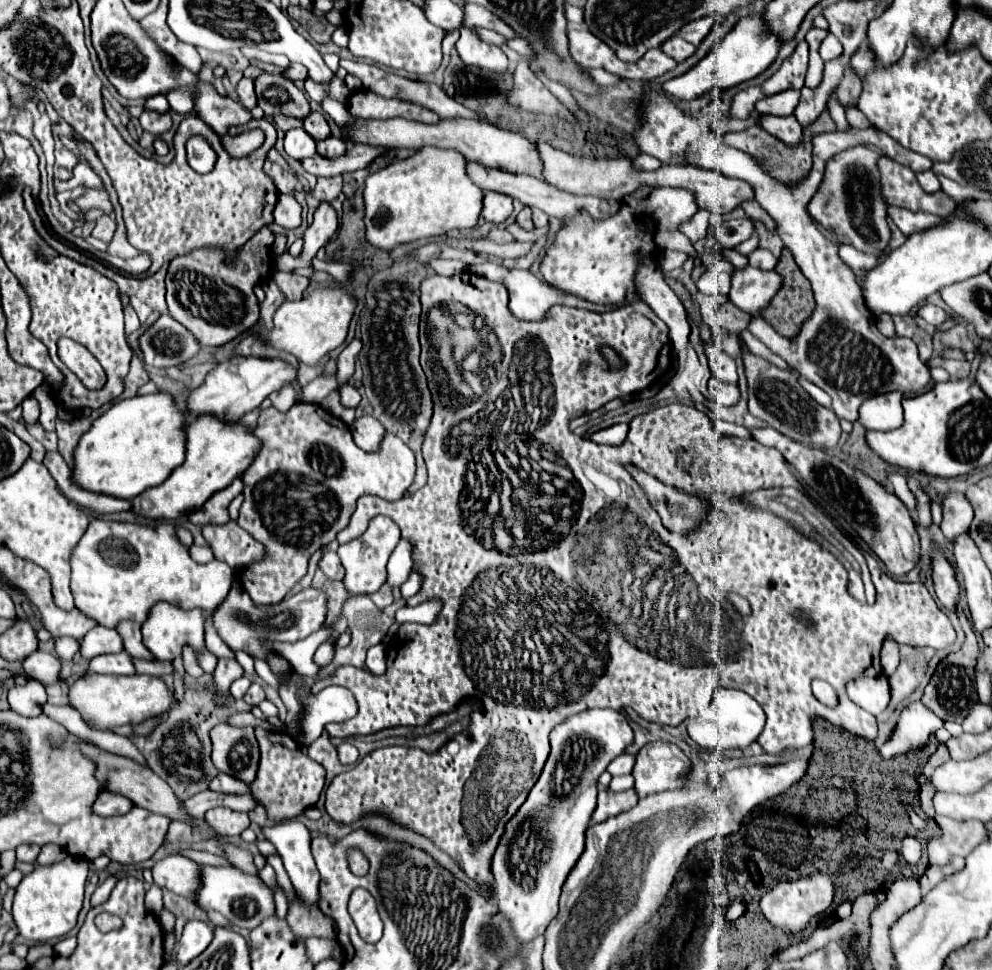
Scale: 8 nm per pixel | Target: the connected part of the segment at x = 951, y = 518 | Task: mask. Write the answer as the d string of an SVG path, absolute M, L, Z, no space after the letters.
M948 493L942 499L942 509L944 509L944 519L940 529L948 539L948 543L954 543L962 533L968 531L972 523L972 507L964 495Z

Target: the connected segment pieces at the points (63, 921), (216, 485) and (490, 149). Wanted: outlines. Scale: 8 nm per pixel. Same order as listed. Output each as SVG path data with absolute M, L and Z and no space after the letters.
M70 855L64 861L52 865L36 863L34 871L22 877L14 893L12 917L18 927L18 933L28 943L46 943L50 939L66 935L76 925L76 917L82 907L86 875L88 875L88 861L82 857L78 859Z
M214 415L194 419L186 431L184 463L176 467L164 483L134 497L130 501L132 511L146 519L178 519L186 511L200 509L212 493L228 487L238 475L242 475L244 469L248 469L258 447L260 441L252 435L252 431L246 431L238 423L224 423Z
M330 95L324 97L322 109L344 131L344 139L348 143L354 143L354 145L364 143L364 145L382 147L382 149L398 149L398 147L422 149L426 145L444 147L444 149L460 149L466 155L468 161L476 161L476 163L482 163L486 167L516 173L516 175L530 175L530 177L536 177L536 179L544 181L542 157L540 157L540 151L538 151L536 143L526 139L522 133L500 129L500 127L496 127L488 121L482 121L482 119L452 117L452 119L440 119L434 125L416 123L416 121L408 121L408 119L400 119L400 117L386 119L386 121L382 121L382 119L360 119L360 117L350 115L346 103L342 103L342 101L338 101Z

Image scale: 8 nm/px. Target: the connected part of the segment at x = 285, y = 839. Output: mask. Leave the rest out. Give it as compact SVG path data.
M284 821L274 827L263 827L262 833L276 845L302 905L318 905L320 875L310 853L310 831L300 821Z

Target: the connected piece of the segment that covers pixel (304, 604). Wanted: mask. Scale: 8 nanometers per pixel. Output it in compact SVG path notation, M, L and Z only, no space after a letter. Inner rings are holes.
M230 589L226 599L212 613L212 625L232 651L244 651L268 663L274 651L266 643L296 643L318 631L326 619L326 595L316 589L304 589L294 597L286 597L278 605L256 605L242 589Z

